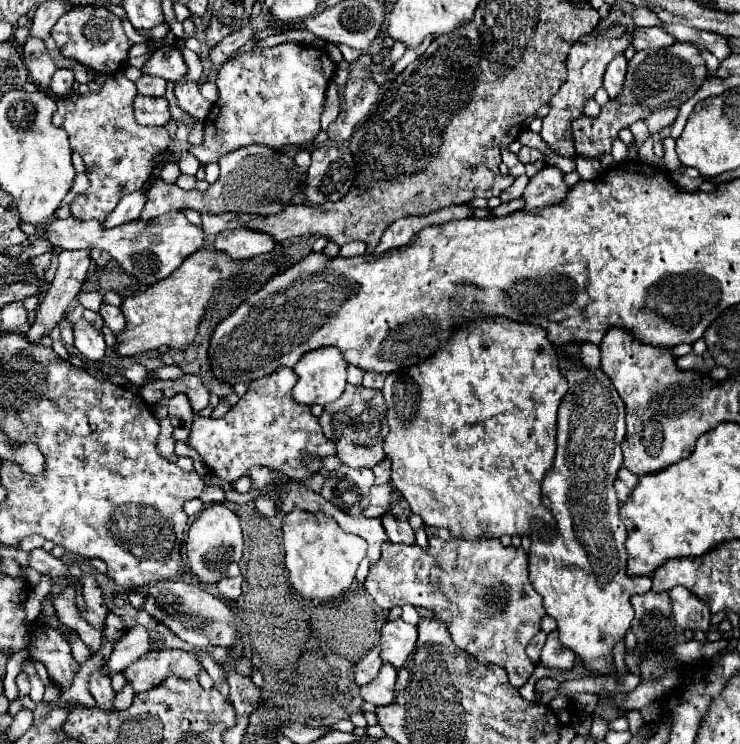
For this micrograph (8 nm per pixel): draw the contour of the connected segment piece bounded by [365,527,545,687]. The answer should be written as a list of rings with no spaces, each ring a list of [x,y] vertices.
[[[425,527],[429,547],[421,549],[417,545],[395,545],[387,543],[383,547],[383,555],[377,563],[371,563],[365,589],[375,599],[375,603],[383,609],[391,609],[397,605],[421,605],[435,611],[437,619],[449,625],[451,637],[455,645],[467,653],[471,653],[479,661],[495,663],[507,669],[509,681],[515,687],[521,687],[531,677],[535,665],[525,655],[527,643],[541,631],[541,619],[545,617],[543,597],[537,595],[529,581],[529,569],[527,569],[527,555],[519,547],[515,549],[505,547],[499,539],[455,539],[447,529],[437,527]]]

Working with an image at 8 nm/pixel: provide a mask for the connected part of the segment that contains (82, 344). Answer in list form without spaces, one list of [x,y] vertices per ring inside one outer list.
[[[79,319],[73,325],[73,333],[75,333],[75,347],[89,359],[89,361],[101,361],[105,357],[105,339],[103,335],[85,319]]]

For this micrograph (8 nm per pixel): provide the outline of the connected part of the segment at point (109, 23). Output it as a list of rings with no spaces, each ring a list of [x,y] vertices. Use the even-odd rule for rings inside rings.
[[[75,5],[71,11],[67,11],[51,29],[51,35],[61,51],[63,57],[75,59],[87,67],[91,67],[97,73],[109,75],[115,73],[117,67],[121,67],[127,61],[127,53],[131,49],[131,41],[127,39],[121,19],[107,11],[103,5],[91,7],[91,5]]]

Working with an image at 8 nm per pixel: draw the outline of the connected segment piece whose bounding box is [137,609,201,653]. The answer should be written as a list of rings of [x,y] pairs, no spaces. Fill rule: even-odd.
[[[137,609],[137,623],[141,623],[148,631],[151,637],[155,637],[152,650],[159,649],[185,649],[185,651],[201,651],[201,649],[193,649],[189,647],[189,643],[181,640],[170,629],[159,625],[158,621],[149,617],[143,609]]]

